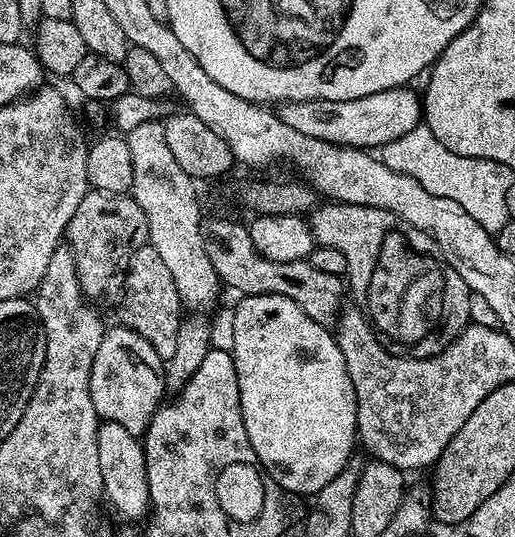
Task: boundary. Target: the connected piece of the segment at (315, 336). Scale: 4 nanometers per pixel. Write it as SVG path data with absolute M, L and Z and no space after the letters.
M253 295L252 297L240 296L238 300L239 305L234 306L233 347L230 355L237 367L237 379L241 391L241 415L245 423L245 431L249 435L249 443L253 443L253 451L257 451L260 465L281 487L300 495L319 493L321 487L325 487L325 483L333 479L333 475L337 475L347 466L357 449L357 399L353 391L353 383L349 379L349 371L345 367L345 355L341 355L336 334L328 326L309 319L309 315L305 315L305 311L301 311L301 307L293 303L293 299L285 295Z

